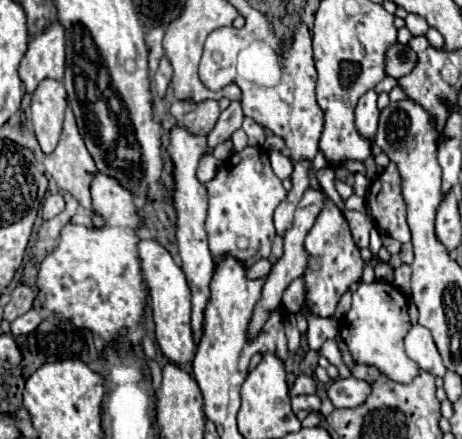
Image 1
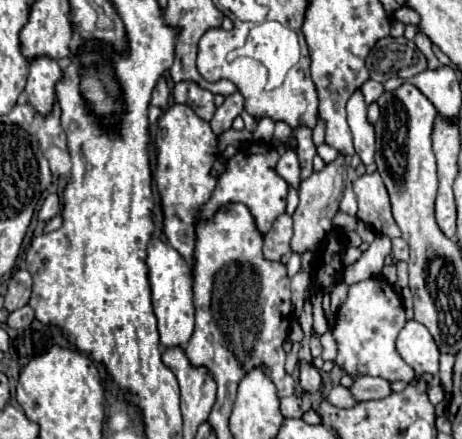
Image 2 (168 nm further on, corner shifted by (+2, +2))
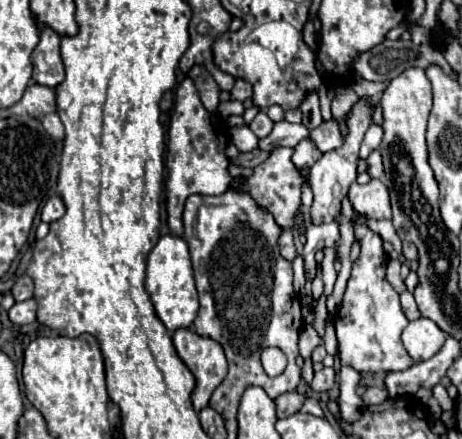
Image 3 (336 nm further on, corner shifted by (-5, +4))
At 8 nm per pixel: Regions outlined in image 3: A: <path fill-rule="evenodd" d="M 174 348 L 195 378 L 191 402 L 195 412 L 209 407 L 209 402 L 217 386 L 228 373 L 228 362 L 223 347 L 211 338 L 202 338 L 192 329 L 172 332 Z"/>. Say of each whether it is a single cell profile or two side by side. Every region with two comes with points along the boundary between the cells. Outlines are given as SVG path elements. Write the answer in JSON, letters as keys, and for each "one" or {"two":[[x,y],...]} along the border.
{"A":"one"}

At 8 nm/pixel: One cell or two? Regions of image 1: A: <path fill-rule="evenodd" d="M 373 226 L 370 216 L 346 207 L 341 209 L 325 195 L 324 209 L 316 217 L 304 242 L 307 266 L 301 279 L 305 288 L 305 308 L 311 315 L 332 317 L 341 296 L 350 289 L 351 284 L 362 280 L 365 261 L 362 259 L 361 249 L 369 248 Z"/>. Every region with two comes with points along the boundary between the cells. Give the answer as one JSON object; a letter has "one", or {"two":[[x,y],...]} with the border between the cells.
{"A":{"two":[[343,209],[341,212],[350,228],[353,240],[360,249]]}}

